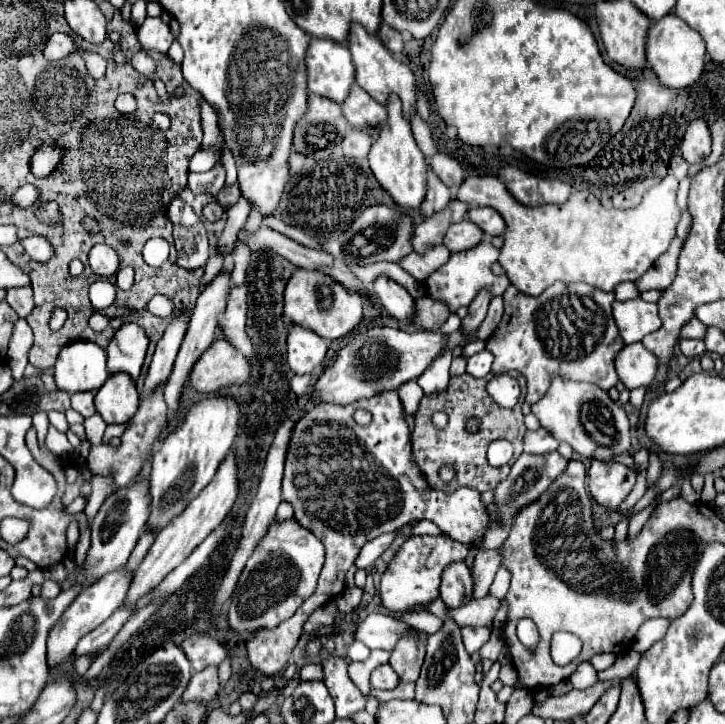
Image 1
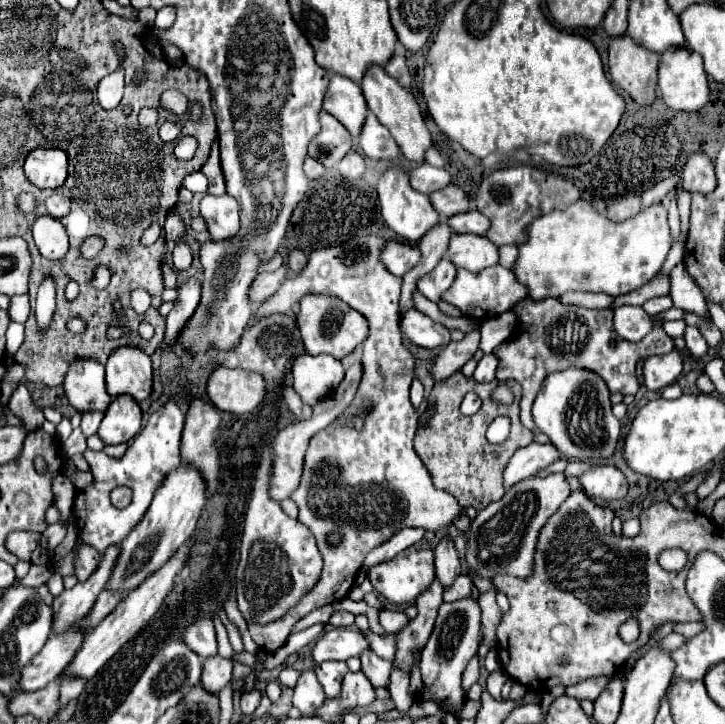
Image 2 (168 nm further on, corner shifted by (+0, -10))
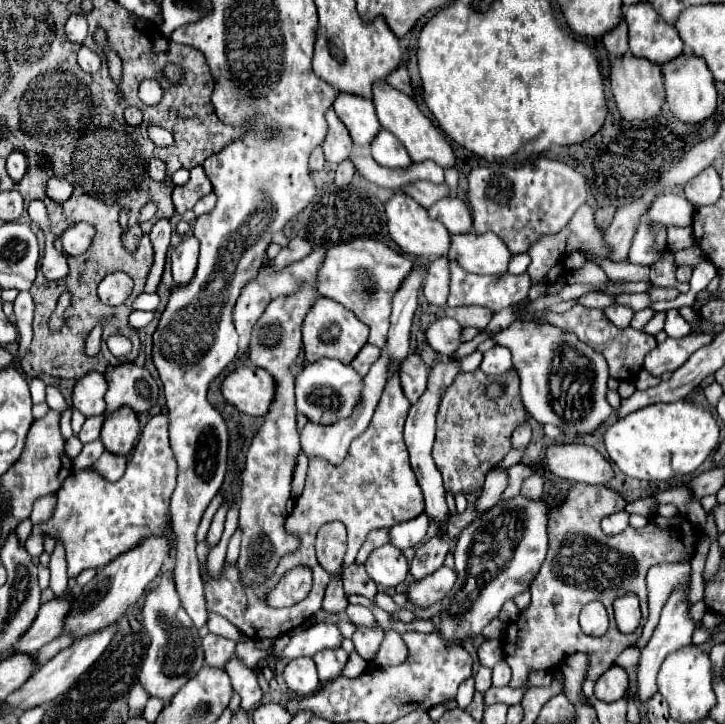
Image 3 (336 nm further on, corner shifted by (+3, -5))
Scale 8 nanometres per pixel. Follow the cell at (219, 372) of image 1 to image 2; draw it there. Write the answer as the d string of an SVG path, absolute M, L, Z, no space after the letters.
M216 368L206 384L206 396L224 412L244 414L264 400L264 378L258 372L242 368Z

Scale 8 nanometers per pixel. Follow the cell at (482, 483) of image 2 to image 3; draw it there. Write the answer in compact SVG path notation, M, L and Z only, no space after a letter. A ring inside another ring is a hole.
M483 371L459 373L451 387L447 387L439 413L437 413L437 437L433 445L433 461L443 475L445 489L455 493L481 491L487 471L511 451L513 429L527 419L527 411L519 395L519 375L515 371L503 377L489 377ZM499 383L503 395L499 399L487 397L487 385Z

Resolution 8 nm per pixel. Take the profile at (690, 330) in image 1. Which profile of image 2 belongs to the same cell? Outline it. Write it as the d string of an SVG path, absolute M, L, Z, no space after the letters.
M674 320L674 322L664 322L662 326L672 338L684 338L684 330L686 330L686 322L684 320Z

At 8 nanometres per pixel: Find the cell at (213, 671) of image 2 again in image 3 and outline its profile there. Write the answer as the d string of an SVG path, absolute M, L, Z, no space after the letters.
M209 633L203 637L203 651L205 651L207 665L223 667L235 655L235 643L225 637Z

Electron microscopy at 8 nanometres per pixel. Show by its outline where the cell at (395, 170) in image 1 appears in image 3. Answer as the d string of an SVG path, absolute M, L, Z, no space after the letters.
M397 191L387 203L387 227L391 239L401 247L403 253L413 255L413 257L423 257L423 259L437 259L437 257L447 257L449 245L451 245L451 235L443 227L443 223L431 221L427 211L415 203L411 197L407 197L403 191Z

